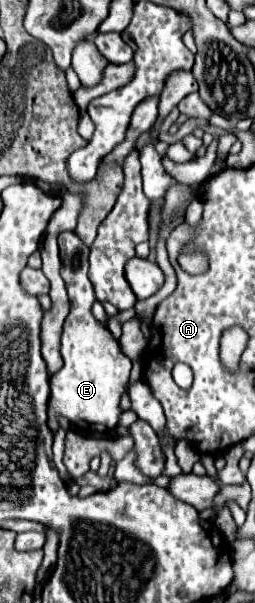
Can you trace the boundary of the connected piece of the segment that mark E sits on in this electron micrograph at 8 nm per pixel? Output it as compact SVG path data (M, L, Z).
M60 232L58 246L62 260L60 274L68 290L70 314L62 332L64 366L50 380L52 398L48 406L48 426L58 426L58 416L62 414L74 426L81 425L86 433L109 433L118 426L122 414L120 396L126 392L132 362L122 354L112 334L92 316L92 304L96 296L92 282L88 280L88 246L74 232Z

